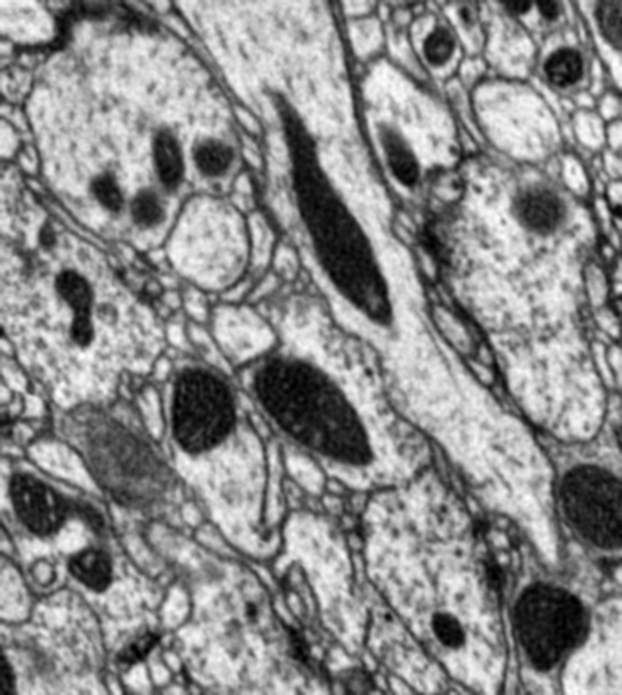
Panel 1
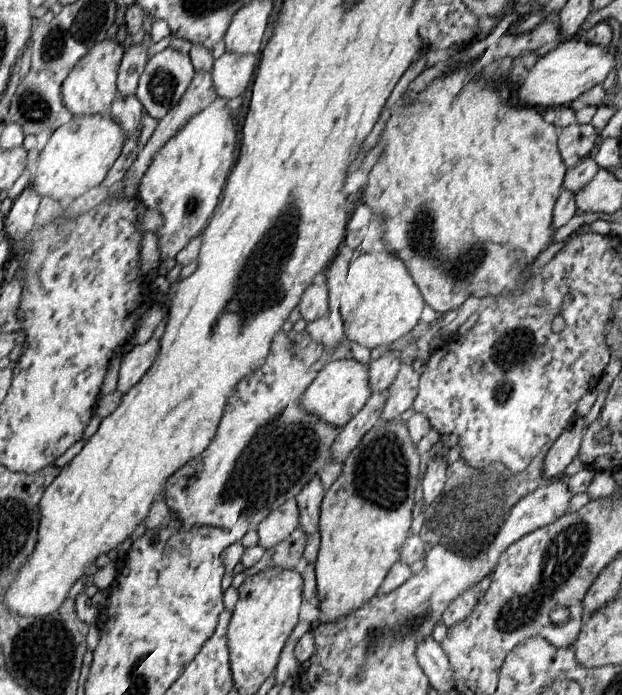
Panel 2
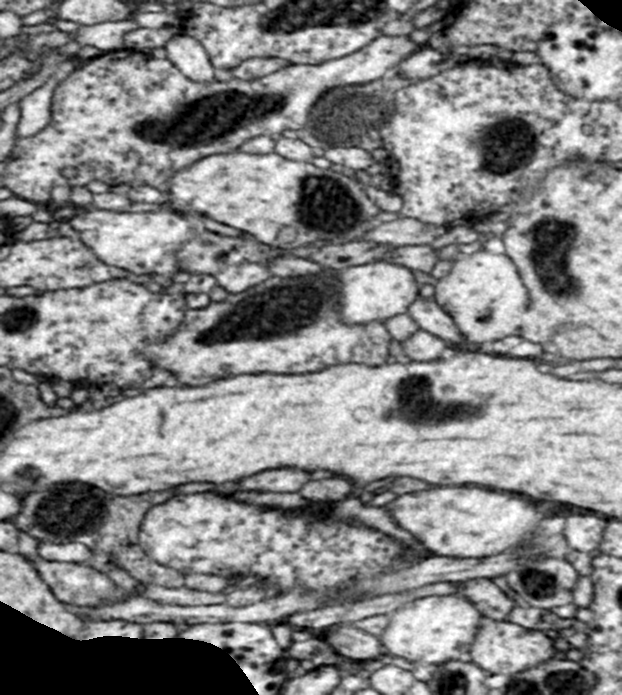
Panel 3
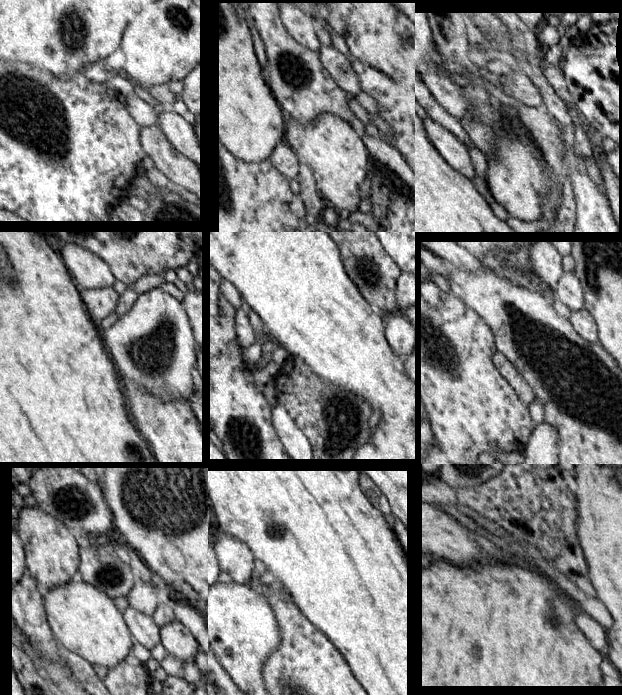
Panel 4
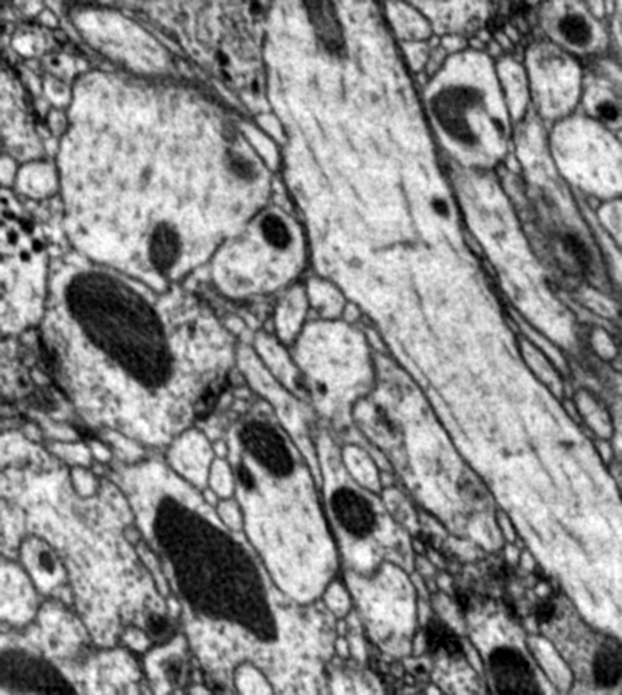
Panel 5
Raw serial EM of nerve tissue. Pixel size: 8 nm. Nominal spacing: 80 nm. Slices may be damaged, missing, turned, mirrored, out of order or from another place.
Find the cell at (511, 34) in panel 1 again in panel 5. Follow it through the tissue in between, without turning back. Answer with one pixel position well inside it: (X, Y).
(554, 77)

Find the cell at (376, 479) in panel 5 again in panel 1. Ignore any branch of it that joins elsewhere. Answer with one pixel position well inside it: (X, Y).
(308, 474)

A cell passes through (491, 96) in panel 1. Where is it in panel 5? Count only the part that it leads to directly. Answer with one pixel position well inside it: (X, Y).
(588, 155)

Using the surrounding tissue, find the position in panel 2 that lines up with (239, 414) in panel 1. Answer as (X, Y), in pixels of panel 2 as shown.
(348, 468)

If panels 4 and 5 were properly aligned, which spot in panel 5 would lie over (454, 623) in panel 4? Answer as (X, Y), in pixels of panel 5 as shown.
(129, 128)

